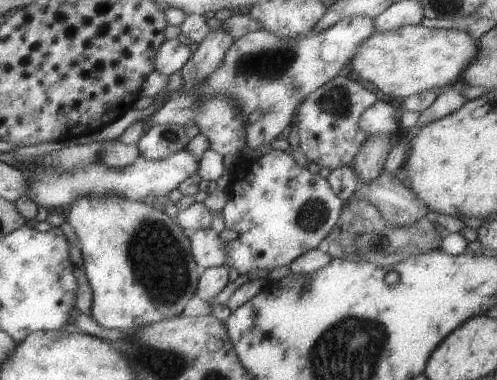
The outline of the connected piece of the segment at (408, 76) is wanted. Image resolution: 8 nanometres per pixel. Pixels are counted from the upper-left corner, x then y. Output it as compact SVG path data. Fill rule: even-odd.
M408 25L386 32L375 31L360 42L354 58L348 62L362 78L384 94L406 98L431 90L444 90L460 83L464 72L478 52L478 42L460 27L454 30L431 29L424 25Z

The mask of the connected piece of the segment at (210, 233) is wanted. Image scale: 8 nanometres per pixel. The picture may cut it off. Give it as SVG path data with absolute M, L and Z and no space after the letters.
M214 229L198 230L189 237L192 256L201 270L226 265L226 243Z

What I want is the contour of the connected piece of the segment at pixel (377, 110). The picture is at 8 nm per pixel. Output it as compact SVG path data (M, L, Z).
M376 101L360 115L360 130L366 134L389 134L398 138L401 134L401 111L392 104Z

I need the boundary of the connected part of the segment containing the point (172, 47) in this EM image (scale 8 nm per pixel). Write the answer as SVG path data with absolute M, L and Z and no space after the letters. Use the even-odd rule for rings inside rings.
M182 37L165 40L157 50L154 70L164 76L180 71L192 56L189 45Z

